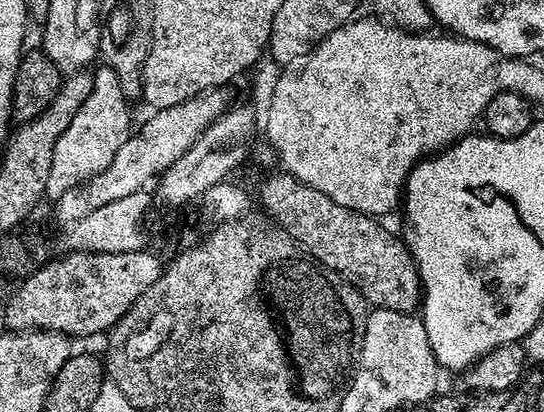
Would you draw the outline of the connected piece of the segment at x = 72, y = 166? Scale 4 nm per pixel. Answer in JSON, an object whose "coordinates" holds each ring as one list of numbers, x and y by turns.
{"coordinates":[[102,65,99,71,93,72,94,88,88,93,88,101,80,105,76,117,72,117,72,125,60,133,60,141,56,141,56,149,52,149,52,169,48,169,48,185,45,198,56,201,68,189,86,183,96,173,104,173,108,165,112,165,112,157,116,157,116,149,128,141,132,133,130,127,131,100,127,99,124,89,120,89,120,77,108,65]]}

